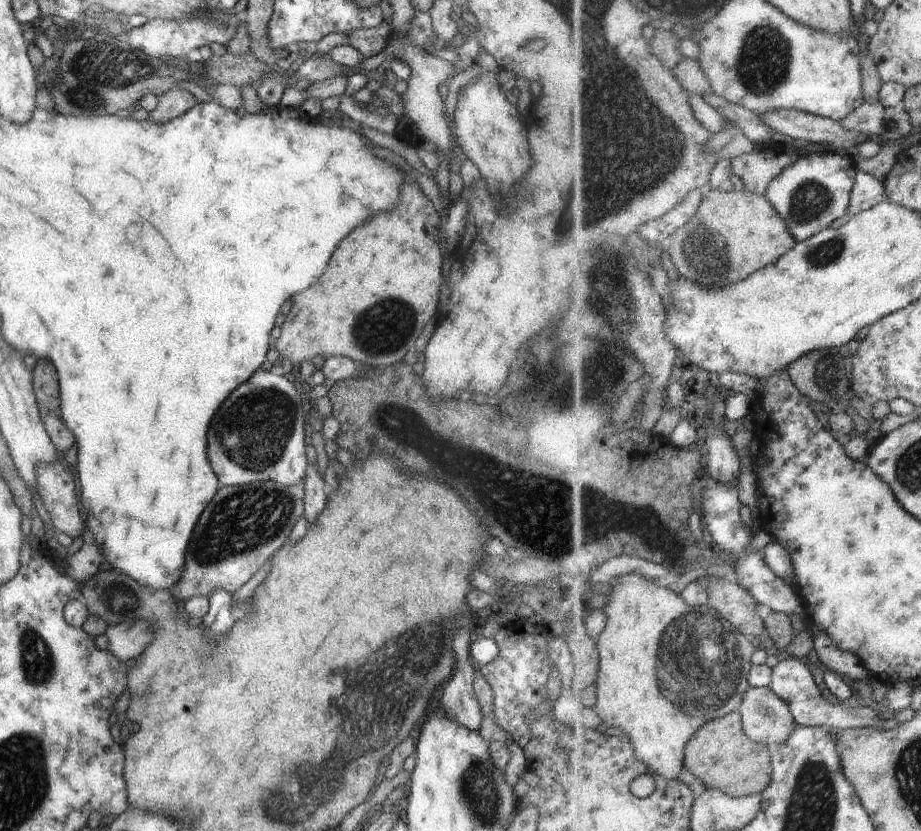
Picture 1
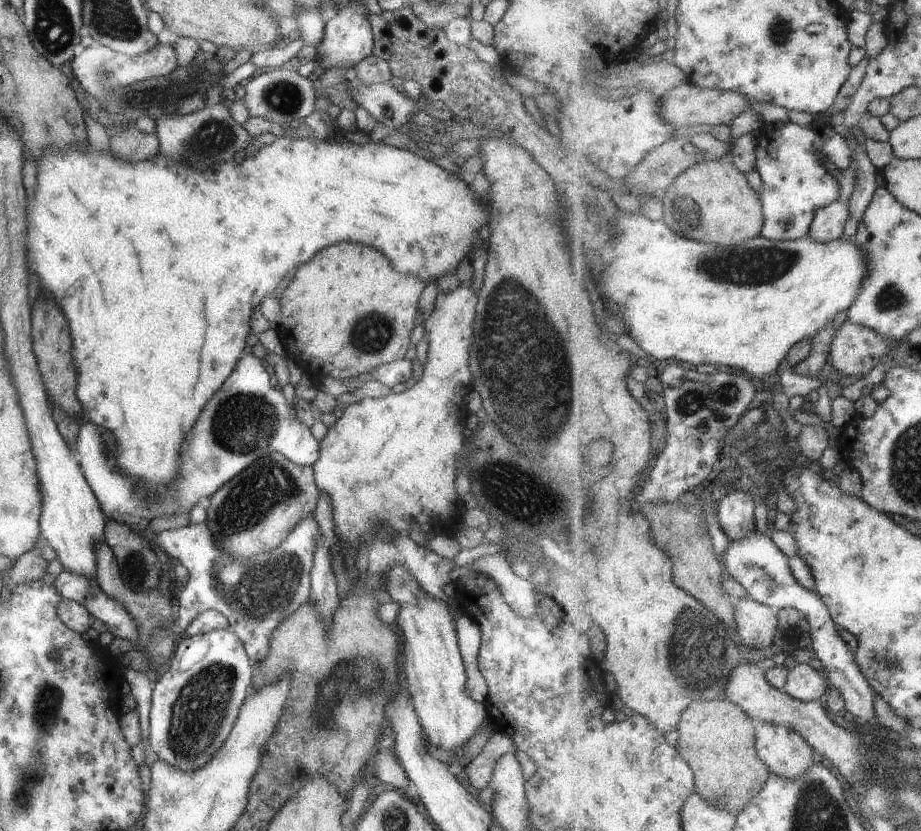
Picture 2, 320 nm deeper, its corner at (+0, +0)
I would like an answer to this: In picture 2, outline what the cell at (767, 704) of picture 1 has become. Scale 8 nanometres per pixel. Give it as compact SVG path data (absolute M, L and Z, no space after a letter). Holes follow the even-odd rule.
M757 724L758 755L771 772L786 779L797 779L807 774L818 756L809 742L787 727Z

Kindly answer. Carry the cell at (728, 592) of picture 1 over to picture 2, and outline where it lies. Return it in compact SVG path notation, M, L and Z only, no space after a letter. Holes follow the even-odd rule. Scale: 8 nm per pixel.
M732 598L736 614L737 640L754 649L774 647L779 619L776 610L749 598Z

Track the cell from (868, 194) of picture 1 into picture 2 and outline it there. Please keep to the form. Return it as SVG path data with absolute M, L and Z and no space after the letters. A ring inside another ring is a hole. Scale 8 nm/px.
M836 201L815 214L815 220L809 238L817 242L831 242L843 238L843 232L847 228L847 220L851 218L851 208L848 204Z

